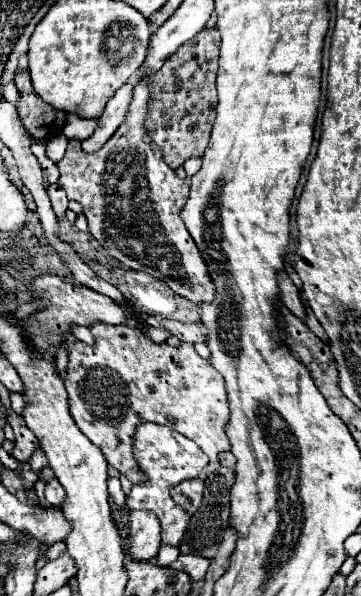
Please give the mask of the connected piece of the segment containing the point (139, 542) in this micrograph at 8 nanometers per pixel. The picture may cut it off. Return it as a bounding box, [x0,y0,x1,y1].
[130,512,160,560]

